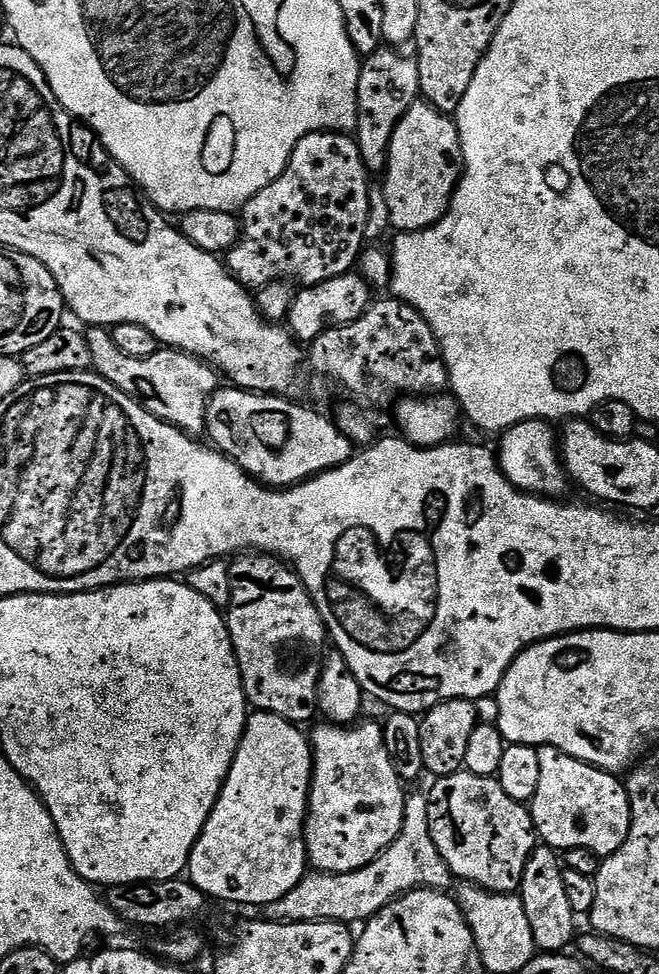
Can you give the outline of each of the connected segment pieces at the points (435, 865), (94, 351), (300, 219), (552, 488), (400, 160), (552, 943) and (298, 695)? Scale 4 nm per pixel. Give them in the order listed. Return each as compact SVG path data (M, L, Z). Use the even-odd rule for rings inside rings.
M423 791L416 792L404 801L404 821L398 838L394 838L392 845L374 862L362 866L362 870L354 870L346 874L333 874L332 872L313 871L305 874L278 902L263 905L262 912L267 919L290 924L301 924L302 922L316 922L318 920L338 920L342 924L355 925L355 920L366 922L374 914L378 914L391 900L398 896L405 896L413 892L415 888L435 888L437 890L447 889L448 883L453 883L452 871L446 866L442 854L438 854L438 846L434 846L434 838L430 838L430 818L428 817L428 798Z
M104 326L89 327L86 337L96 375L106 378L106 382L114 385L122 395L130 397L135 404L167 424L173 424L189 434L205 431L208 400L218 387L215 368L195 356L177 352L175 348L161 347L159 352L150 354L150 358L130 358L130 354L122 354L122 350L114 346L111 331Z
M325 131L306 134L306 138L302 138L302 142L298 142L298 146L294 146L286 170L282 170L280 177L274 182L270 182L270 186L258 190L258 194L254 194L254 198L250 198L250 202L246 202L239 213L240 237L236 245L226 254L226 267L232 273L232 277L243 288L259 290L262 286L266 286L275 280L295 282L297 285L307 286L318 282L326 282L330 278L338 278L342 274L353 271L357 267L361 252L366 247L364 235L368 232L368 215L372 212L372 196L368 193L368 179L370 179L369 170L362 162L362 154L351 135L343 132Z
M523 420L499 437L500 468L517 490L530 492L534 496L560 498L570 488L570 480L564 471L564 461L558 447L558 432L552 428L555 427L547 420Z
M421 98L406 110L394 130L394 138L390 138L388 166L382 179L388 220L397 233L433 228L452 205L464 158L462 132L452 120L455 119L449 113L439 112Z
M545 844L537 845L523 870L518 897L528 916L532 936L539 951L561 952L573 943L576 913L567 901L563 865L557 851Z
M240 554L229 563L230 570L230 590L232 597L226 609L226 619L228 621L228 632L232 636L232 645L236 651L236 661L240 667L242 674L242 686L244 693L248 699L249 705L253 709L261 712L273 712L282 718L291 720L293 724L300 726L313 715L317 715L318 709L316 707L316 691L318 690L318 678L320 677L320 668L324 665L324 655L326 647L324 648L324 640L326 644L326 629L324 620L320 617L320 612L316 609L316 603L310 598L310 594L304 588L304 583L301 582L299 576L285 561L267 554Z

